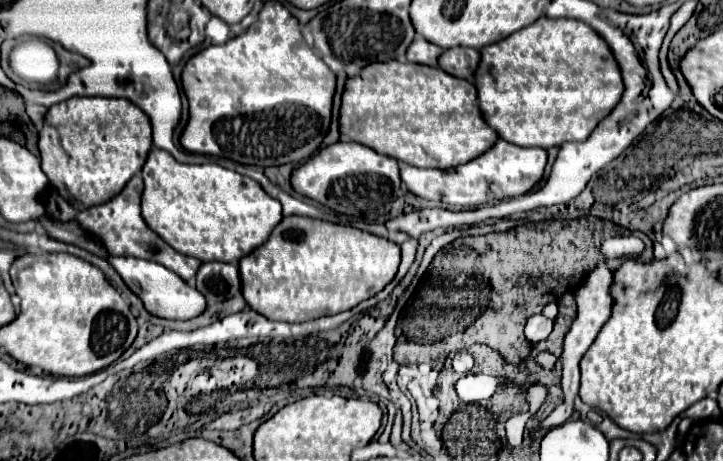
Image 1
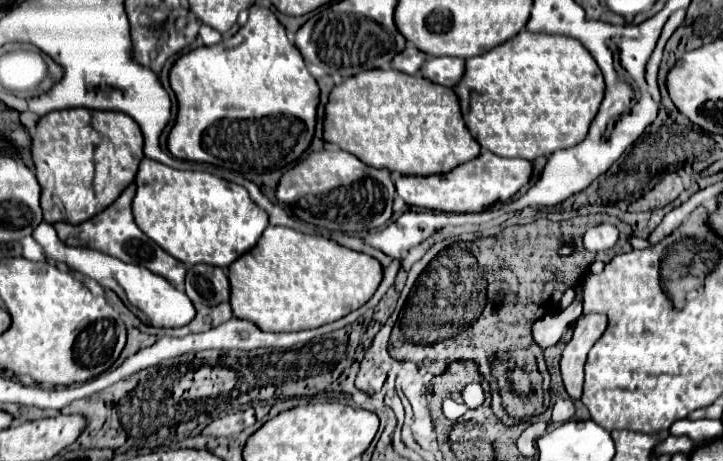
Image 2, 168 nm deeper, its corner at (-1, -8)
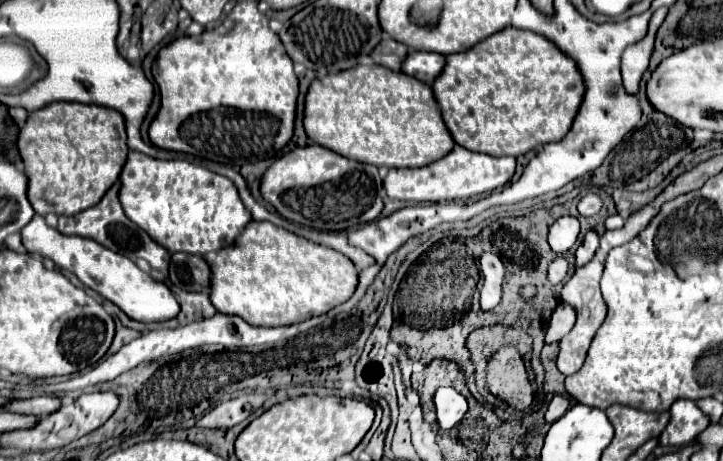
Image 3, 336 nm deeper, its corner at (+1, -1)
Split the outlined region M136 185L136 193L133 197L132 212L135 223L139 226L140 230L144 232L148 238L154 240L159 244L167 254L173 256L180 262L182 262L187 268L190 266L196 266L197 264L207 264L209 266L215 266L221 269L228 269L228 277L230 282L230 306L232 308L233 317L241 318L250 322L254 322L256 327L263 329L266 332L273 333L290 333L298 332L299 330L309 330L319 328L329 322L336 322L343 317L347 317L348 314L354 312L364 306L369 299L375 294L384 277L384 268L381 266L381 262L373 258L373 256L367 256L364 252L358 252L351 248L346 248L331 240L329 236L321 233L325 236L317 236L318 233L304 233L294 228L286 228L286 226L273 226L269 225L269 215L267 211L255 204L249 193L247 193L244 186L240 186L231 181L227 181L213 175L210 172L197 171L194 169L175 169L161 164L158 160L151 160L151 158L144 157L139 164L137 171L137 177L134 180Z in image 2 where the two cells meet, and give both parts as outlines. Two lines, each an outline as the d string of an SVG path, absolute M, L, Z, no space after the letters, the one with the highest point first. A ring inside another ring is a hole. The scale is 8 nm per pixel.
M144 157L141 160L141 164L139 164L139 169L137 171L137 177L134 180L134 184L136 185L136 193L133 197L132 203L132 212L134 216L135 223L139 226L140 230L144 232L148 238L154 240L155 243L159 244L167 254L173 256L180 262L182 262L187 268L190 266L196 266L197 264L207 264L209 266L215 266L221 269L229 269L231 264L234 264L235 260L238 260L240 256L246 254L246 252L252 251L259 240L261 239L261 235L263 235L264 230L269 227L269 215L267 215L267 211L263 208L259 207L258 204L255 204L251 197L249 197L249 193L247 193L246 188L244 186L240 186L231 181L227 181L218 177L217 175L213 175L210 172L205 171L197 171L194 169L175 169L166 166L165 164L161 164L158 160L151 160L151 158Z
M269 226L267 227L259 243L252 248L252 251L246 252L243 256L240 256L238 260L235 260L234 264L231 264L228 269L228 277L230 282L230 306L232 308L233 317L241 318L250 322L254 322L256 327L263 329L266 332L273 333L290 333L298 332L299 330L309 330L314 328L319 328L324 324L329 324L329 322L336 322L343 317L347 317L348 314L354 312L364 306L369 299L375 294L380 285L382 285L382 280L384 277L384 268L381 266L381 262L373 258L373 256L367 256L364 252L358 252L352 250L351 248L346 248L331 240L329 236L321 233L325 236L317 236L318 233L304 233L300 230L295 230L294 228L286 228L286 226Z

